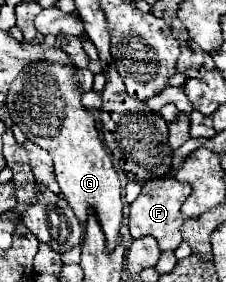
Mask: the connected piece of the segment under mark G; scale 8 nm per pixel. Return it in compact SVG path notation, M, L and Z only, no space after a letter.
M56 67L56 71L52 71L52 79L56 79L56 87L60 87L60 103L64 103L64 107L60 107L60 115L64 115L64 119L60 119L60 127L56 127L56 139L40 139L40 147L50 153L60 191L68 201L70 209L76 213L78 221L86 225L88 209L94 209L104 229L106 243L110 249L114 249L116 237L120 233L120 223L122 223L120 179L108 151L100 141L100 133L96 129L96 121L92 113L84 109L80 103L82 93L74 73L76 73L74 67Z

